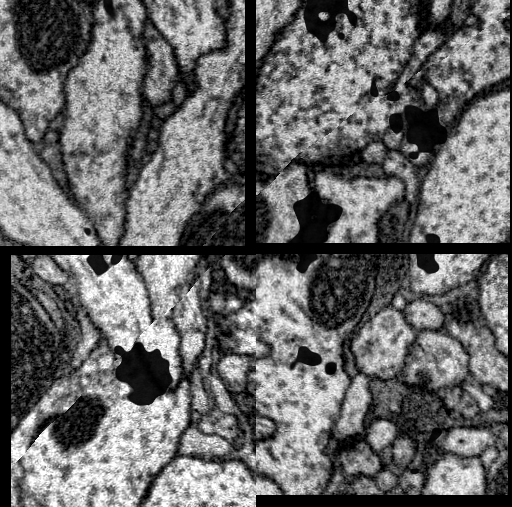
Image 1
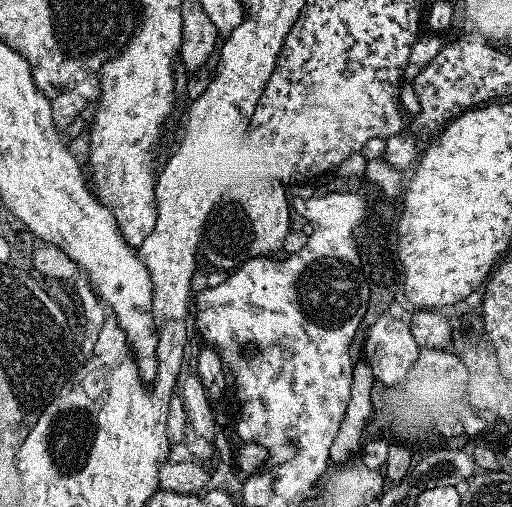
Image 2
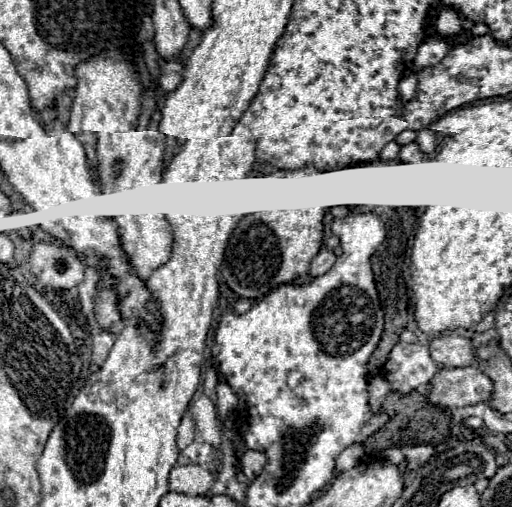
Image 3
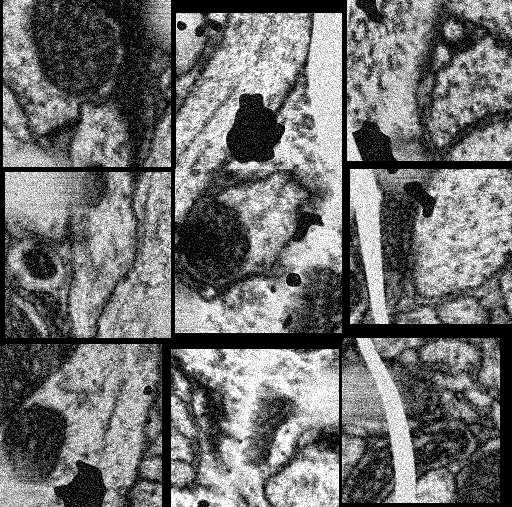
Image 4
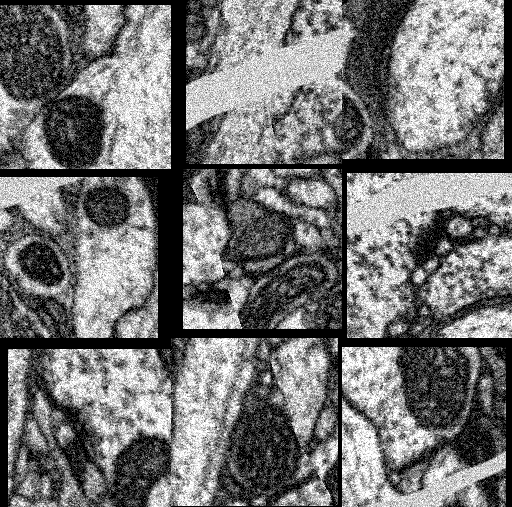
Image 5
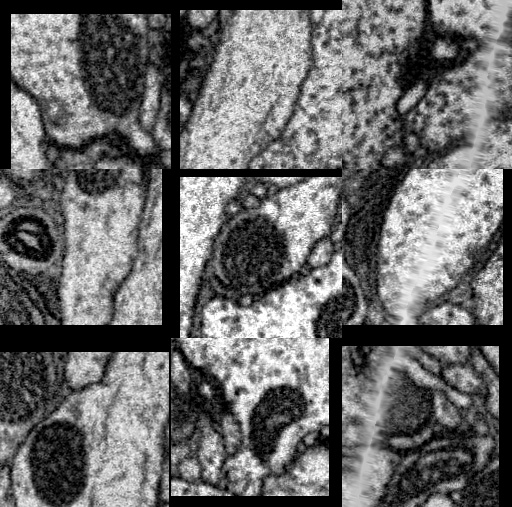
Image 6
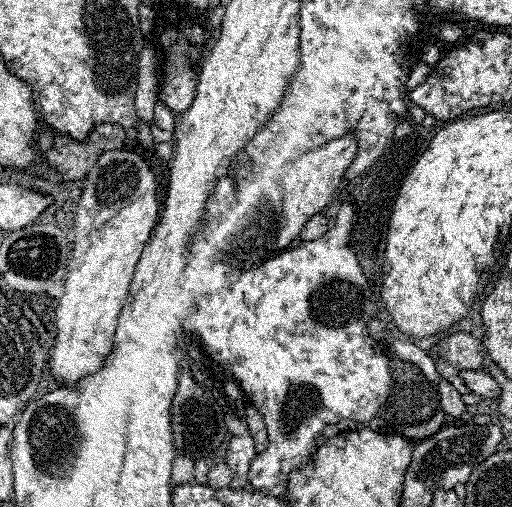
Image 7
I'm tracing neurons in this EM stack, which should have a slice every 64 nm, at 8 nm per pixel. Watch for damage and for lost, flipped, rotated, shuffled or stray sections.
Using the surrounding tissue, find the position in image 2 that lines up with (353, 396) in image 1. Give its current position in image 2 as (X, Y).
(349, 410)

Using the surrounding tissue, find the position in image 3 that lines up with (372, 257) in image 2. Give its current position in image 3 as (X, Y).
(389, 282)

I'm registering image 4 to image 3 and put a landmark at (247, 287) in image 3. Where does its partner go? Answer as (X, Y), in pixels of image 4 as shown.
(207, 276)

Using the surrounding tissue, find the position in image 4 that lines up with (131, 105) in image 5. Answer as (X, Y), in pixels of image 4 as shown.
(93, 413)

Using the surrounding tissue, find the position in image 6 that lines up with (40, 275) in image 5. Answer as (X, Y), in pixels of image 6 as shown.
(31, 250)

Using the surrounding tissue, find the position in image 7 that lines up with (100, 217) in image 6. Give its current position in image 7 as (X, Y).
(112, 229)

